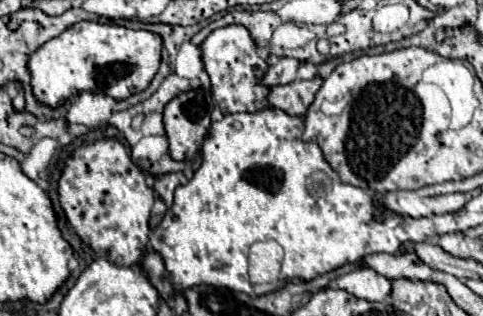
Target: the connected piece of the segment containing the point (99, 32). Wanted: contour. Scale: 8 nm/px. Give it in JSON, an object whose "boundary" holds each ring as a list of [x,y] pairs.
{"boundary":[[[81,21],[59,37],[41,45],[29,59],[33,93],[41,103],[57,107],[81,91],[105,93],[117,101],[143,91],[161,65],[163,39],[145,29],[127,29],[115,23]]]}

